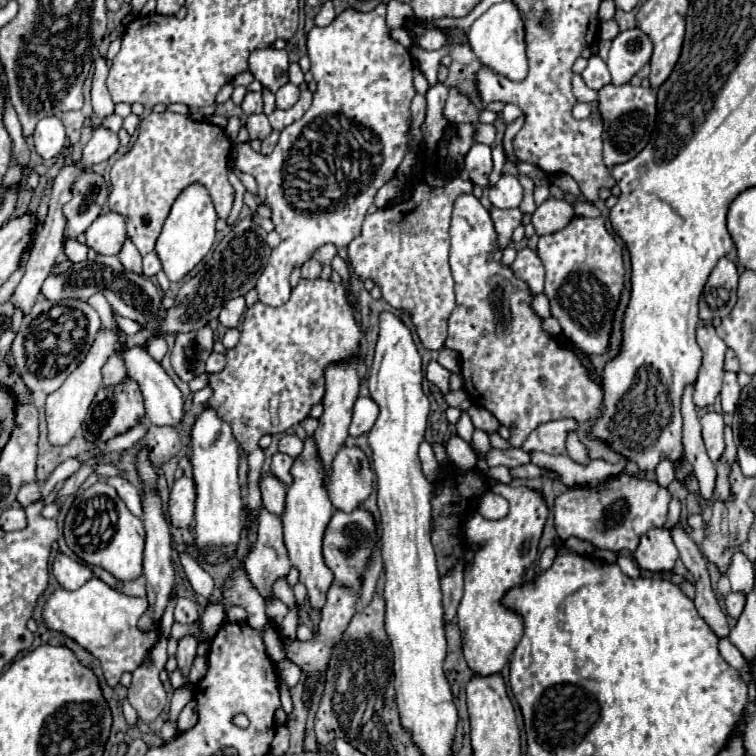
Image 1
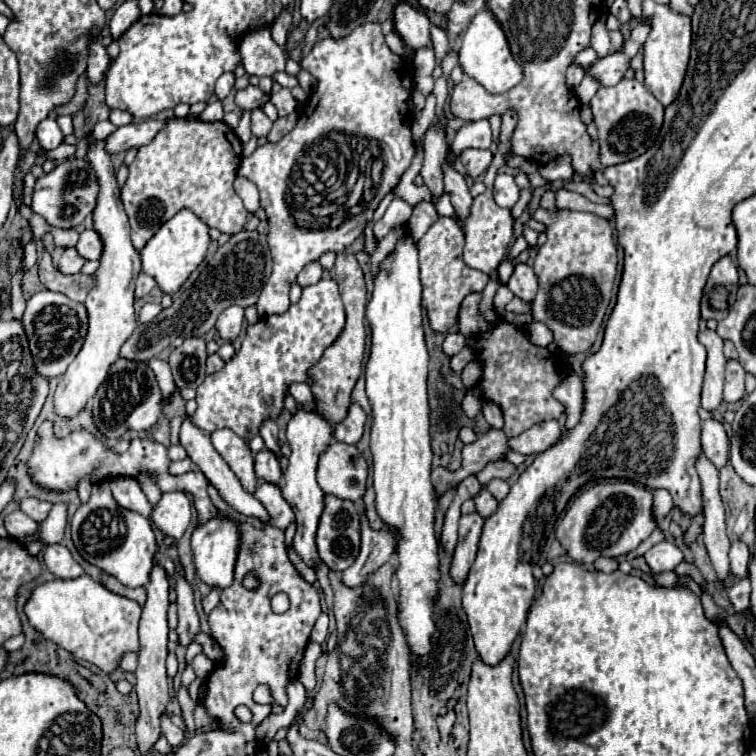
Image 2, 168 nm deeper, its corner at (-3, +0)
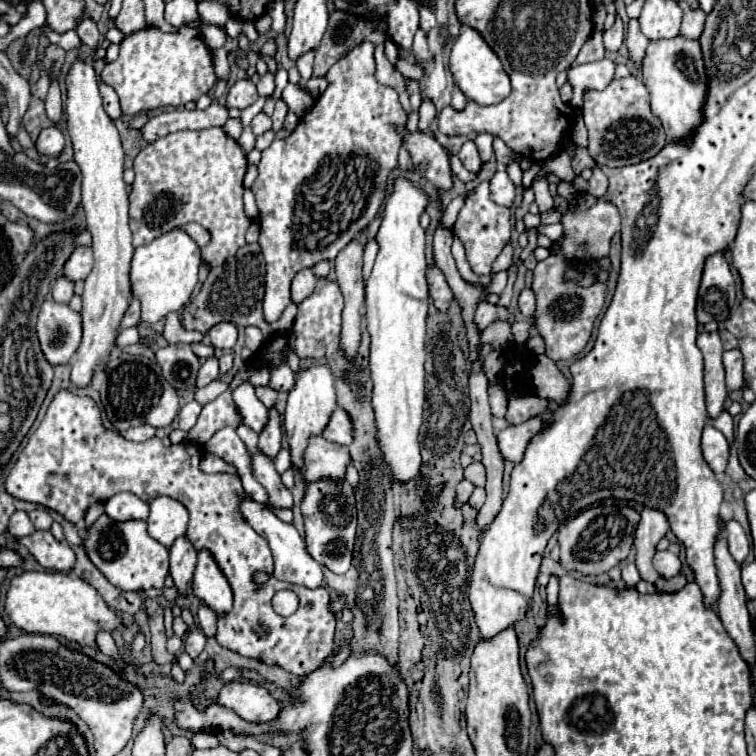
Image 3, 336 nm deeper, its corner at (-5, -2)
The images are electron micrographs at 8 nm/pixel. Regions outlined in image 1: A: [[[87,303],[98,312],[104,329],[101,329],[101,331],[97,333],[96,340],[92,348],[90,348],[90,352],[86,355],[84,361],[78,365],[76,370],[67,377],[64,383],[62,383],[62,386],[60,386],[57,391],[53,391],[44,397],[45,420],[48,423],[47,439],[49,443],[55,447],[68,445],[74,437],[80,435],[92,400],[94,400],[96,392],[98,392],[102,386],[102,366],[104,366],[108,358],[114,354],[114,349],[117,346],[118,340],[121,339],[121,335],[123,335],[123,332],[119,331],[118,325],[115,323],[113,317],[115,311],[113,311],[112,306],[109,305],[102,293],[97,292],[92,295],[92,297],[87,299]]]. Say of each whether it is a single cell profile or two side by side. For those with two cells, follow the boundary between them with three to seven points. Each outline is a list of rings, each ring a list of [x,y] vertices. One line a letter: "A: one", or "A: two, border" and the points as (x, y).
A: one

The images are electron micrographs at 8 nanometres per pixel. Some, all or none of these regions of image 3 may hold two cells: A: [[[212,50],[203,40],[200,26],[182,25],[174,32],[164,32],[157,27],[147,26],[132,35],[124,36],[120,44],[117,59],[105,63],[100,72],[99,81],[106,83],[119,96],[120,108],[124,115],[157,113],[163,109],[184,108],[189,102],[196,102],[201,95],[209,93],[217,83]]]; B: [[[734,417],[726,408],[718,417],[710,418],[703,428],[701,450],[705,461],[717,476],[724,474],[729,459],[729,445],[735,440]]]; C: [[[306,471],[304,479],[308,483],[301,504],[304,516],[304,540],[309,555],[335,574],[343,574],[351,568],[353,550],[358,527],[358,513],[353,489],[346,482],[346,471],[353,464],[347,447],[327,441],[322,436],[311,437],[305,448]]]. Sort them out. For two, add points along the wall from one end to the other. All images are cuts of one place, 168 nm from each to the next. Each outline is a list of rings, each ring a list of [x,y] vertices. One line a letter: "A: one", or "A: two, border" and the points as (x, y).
A: one
B: two, border (708, 423), (714, 426), (729, 444)
C: two, border (307, 482), (321, 478), (330, 478), (340, 483), (345, 482)

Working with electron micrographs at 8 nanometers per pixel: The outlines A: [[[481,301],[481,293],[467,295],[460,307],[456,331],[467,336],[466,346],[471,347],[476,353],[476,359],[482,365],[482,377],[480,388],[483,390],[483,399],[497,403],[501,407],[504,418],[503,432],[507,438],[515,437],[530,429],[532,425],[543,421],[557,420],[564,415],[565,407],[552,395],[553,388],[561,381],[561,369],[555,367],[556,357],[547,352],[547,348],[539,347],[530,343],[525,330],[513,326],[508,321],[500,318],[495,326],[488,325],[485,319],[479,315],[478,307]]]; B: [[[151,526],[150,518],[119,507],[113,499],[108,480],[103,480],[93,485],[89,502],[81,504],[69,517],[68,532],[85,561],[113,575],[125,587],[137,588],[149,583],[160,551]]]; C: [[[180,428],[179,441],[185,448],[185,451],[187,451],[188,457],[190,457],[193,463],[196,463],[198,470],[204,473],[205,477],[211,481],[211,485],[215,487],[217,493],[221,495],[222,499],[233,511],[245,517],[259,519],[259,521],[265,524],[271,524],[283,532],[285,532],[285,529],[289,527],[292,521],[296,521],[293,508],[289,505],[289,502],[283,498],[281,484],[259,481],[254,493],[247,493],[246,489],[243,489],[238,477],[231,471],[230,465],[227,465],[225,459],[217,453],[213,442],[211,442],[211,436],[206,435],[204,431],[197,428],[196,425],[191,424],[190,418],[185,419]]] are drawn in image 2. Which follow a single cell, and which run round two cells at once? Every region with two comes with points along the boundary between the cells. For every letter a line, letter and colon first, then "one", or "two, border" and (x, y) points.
A: one
B: one
C: two, border (251, 494), (268, 513), (268, 523)

